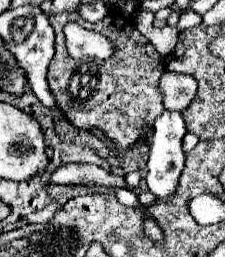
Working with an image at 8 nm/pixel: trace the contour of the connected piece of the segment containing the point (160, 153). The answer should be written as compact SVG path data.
M167 111L163 115L159 115L153 123L153 139L151 139L151 151L149 151L149 161L147 161L147 187L149 191L157 197L157 199L171 199L177 193L179 187L179 177L183 171L183 163L185 163L185 153L181 151L181 141L183 135L187 133L185 127L185 119L181 111Z

